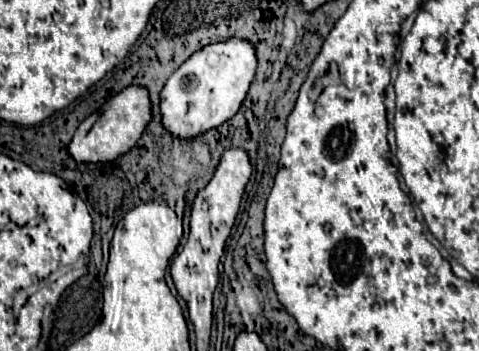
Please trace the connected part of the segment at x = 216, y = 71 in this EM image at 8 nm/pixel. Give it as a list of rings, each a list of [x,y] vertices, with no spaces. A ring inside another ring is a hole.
[[[245,40],[209,44],[173,72],[161,90],[161,124],[177,138],[197,138],[233,118],[243,104],[257,68],[255,50]]]

